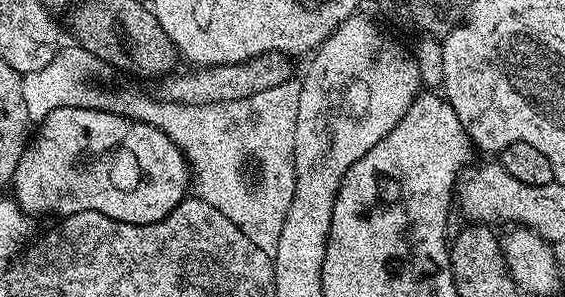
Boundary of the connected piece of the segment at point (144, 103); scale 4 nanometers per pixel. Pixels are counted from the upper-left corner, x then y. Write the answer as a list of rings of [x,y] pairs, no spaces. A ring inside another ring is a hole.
[[[79,45],[61,50],[60,54],[38,73],[26,73],[22,76],[22,97],[26,104],[26,113],[33,124],[39,125],[47,115],[59,107],[94,107],[105,111],[115,111],[127,119],[137,119],[139,123],[149,123],[157,127],[184,155],[190,168],[190,187],[195,198],[206,201],[206,205],[214,205],[218,213],[230,217],[258,249],[274,253],[278,249],[278,237],[282,237],[282,221],[286,221],[286,213],[290,210],[290,201],[294,197],[296,174],[294,173],[294,133],[298,117],[301,80],[293,77],[282,85],[274,85],[274,89],[266,89],[262,93],[254,93],[250,97],[242,97],[238,101],[222,101],[206,105],[186,105],[171,103],[155,94],[147,95],[144,91],[122,91],[116,95],[92,87],[96,78],[106,71],[105,64],[97,56],[84,50]],[[244,155],[253,155],[260,162],[260,180],[256,187],[248,184],[244,176]]]

